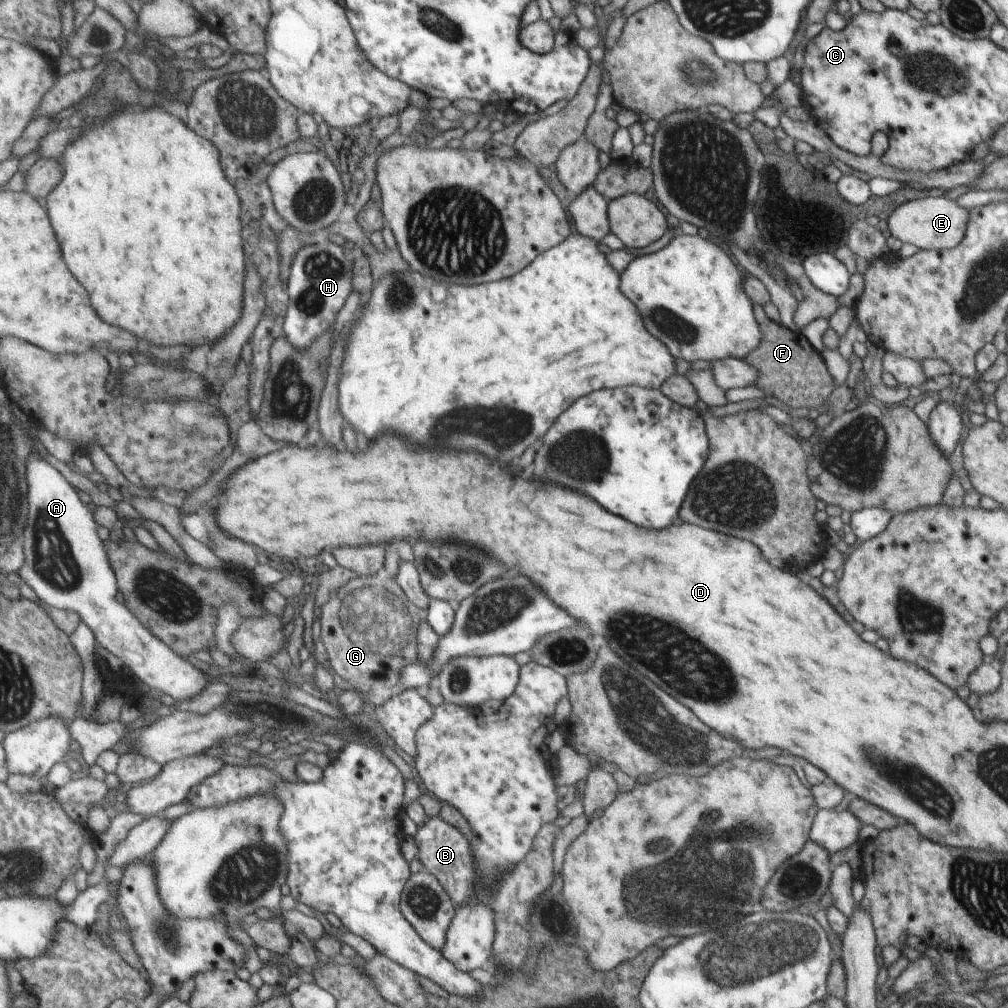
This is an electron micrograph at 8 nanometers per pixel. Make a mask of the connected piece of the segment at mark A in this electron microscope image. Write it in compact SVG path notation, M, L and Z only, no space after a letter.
M39 454L28 461L28 484L30 512L28 526L23 535L25 562L18 572L29 593L43 604L75 612L93 632L96 641L103 648L121 659L149 688L160 692L167 699L183 700L201 692L205 684L211 682L213 678L207 677L205 670L201 670L201 667L197 668L195 661L189 664L181 660L171 647L165 645L143 626L124 602L119 602L117 596L120 591L116 573L110 564L106 546L99 538L97 522L91 510L81 502L76 488L71 486L67 478L49 462L45 462Z

